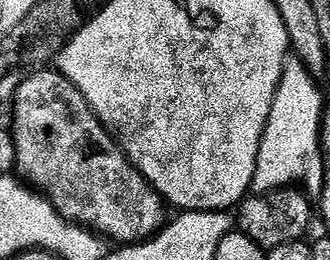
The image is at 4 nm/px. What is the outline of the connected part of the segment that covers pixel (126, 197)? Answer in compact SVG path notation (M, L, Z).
M90 106L85 113L77 109L77 113L61 113L61 117L65 117L61 137L53 137L53 153L37 149L37 177L28 184L40 191L63 219L92 229L110 242L140 243L154 236L166 224L166 202L102 127Z

